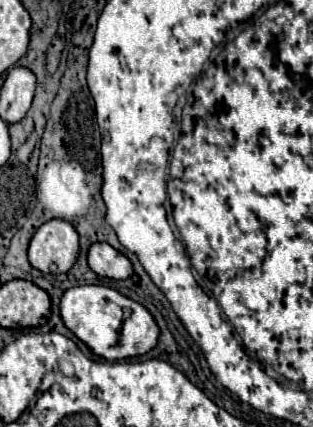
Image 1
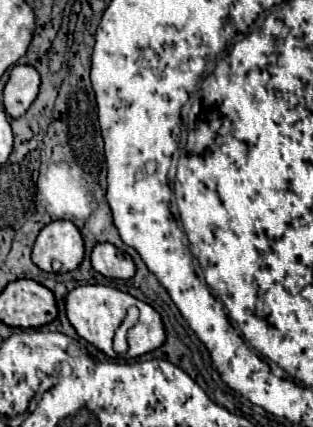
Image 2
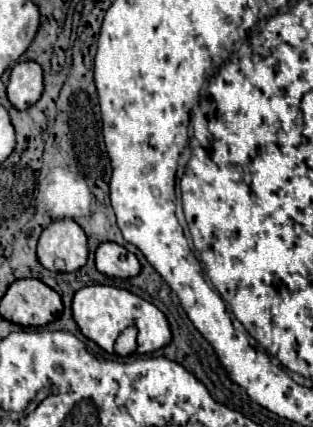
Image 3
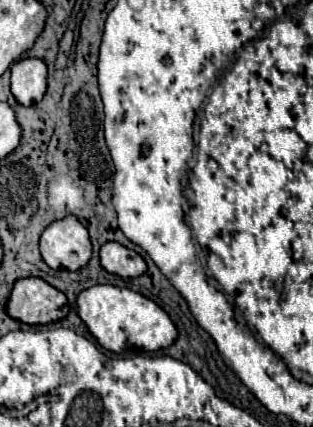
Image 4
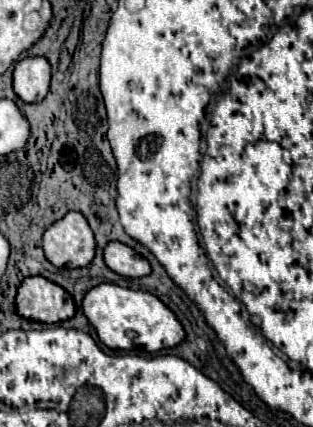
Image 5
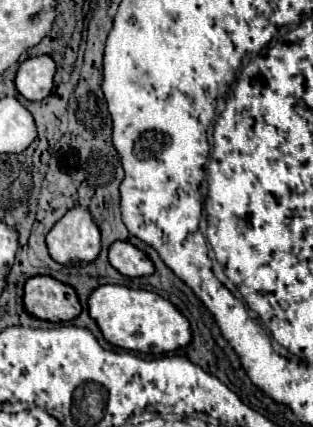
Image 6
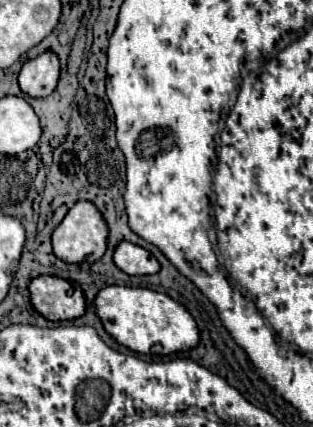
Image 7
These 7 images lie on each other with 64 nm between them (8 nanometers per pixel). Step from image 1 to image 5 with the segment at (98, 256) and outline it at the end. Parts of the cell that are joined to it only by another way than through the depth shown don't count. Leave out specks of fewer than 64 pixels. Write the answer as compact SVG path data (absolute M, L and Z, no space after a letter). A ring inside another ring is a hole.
M110 242L104 250L104 260L106 260L106 266L120 276L140 278L152 272L150 262L122 242Z

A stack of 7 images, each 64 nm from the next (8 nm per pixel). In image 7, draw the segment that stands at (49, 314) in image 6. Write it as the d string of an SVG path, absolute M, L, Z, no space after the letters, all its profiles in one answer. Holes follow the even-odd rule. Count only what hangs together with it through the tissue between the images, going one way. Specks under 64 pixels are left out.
M58 276L34 278L30 298L34 308L48 320L74 320L86 312L82 286Z

